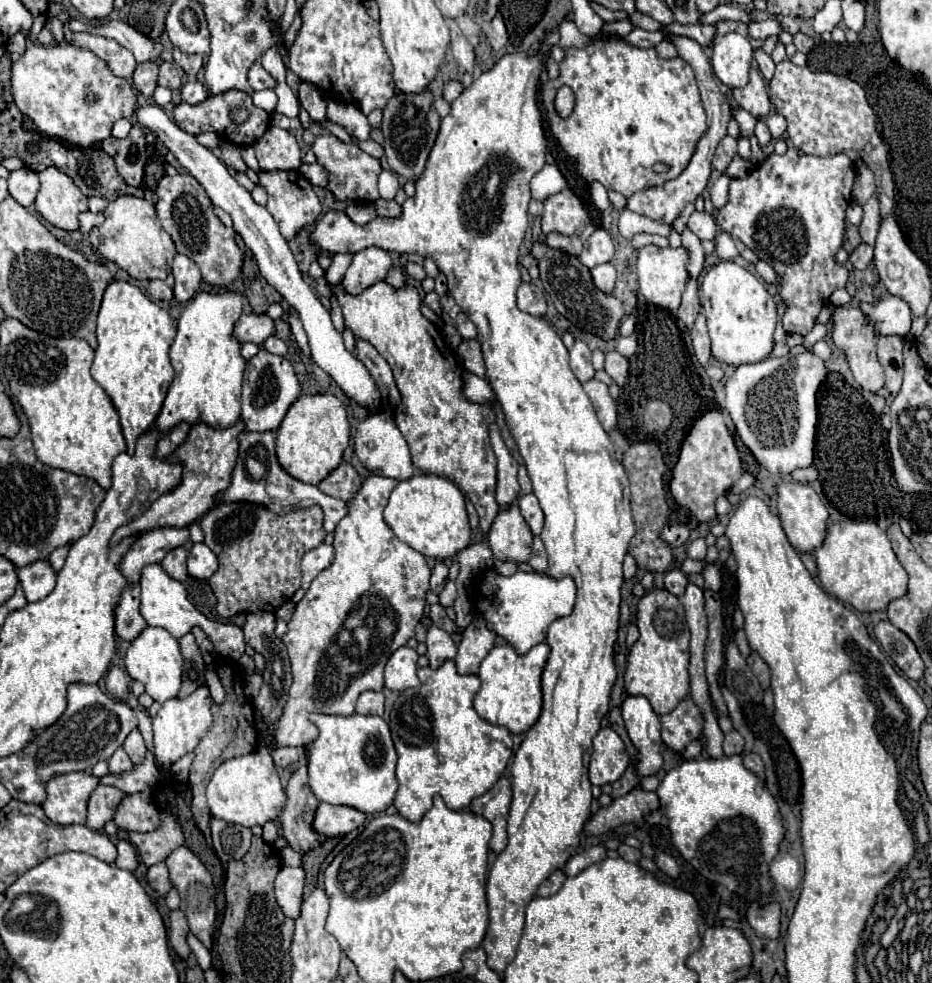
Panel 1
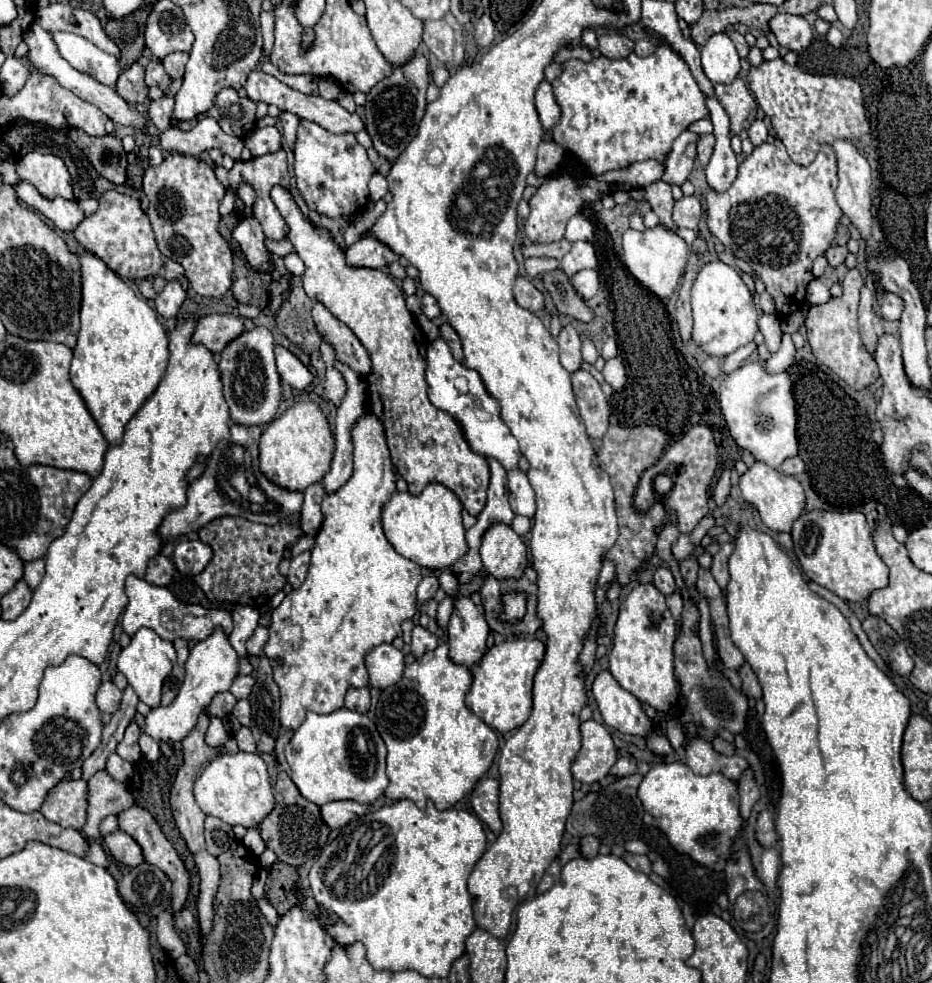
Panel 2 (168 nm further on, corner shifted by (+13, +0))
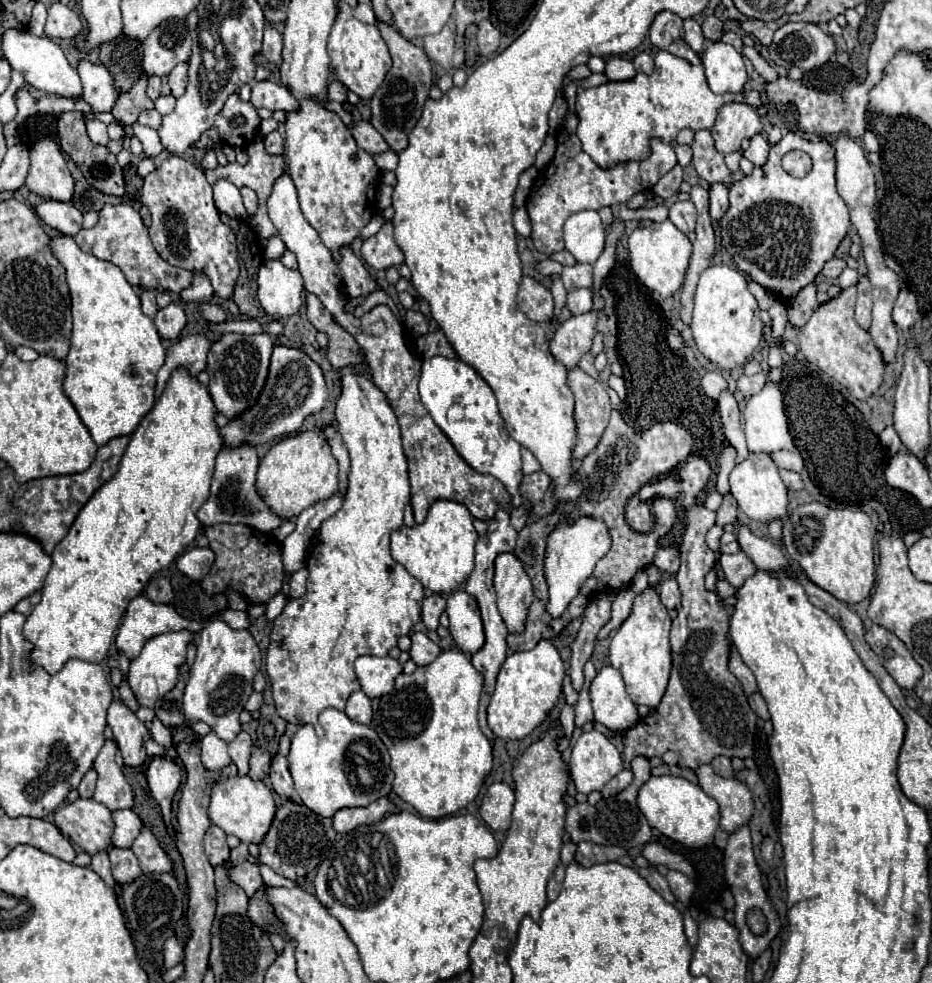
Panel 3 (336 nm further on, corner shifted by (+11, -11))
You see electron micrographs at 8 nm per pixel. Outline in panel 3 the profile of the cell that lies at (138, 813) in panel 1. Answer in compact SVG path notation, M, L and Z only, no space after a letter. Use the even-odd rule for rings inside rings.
M147 826L141 828L141 834L135 838L131 850L139 858L143 872L157 872L157 874L173 872L173 862L169 860L169 856L159 846L157 838L153 836L153 832Z

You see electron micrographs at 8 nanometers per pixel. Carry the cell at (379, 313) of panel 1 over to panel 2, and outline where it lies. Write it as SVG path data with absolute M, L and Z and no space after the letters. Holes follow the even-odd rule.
M275 185L271 189L271 199L273 199L275 207L279 209L279 213L283 215L283 219L285 219L285 223L289 227L287 239L293 243L297 255L305 263L305 273L303 273L305 293L311 299L317 299L319 303L323 303L339 321L343 321L357 335L357 339L363 343L363 347L367 349L367 353L371 357L371 363L373 363L371 373L365 377L365 381L369 385L369 401L373 405L371 409L375 413L379 411L377 415L385 425L393 465L395 465L397 473L407 481L409 493L419 495L429 483L441 483L441 485L445 485L447 489L451 489L459 497L459 501L463 503L463 507L471 515L477 517L481 513L481 509L485 507L485 501L487 501L489 465L487 465L485 457L471 451L471 447L467 445L467 441L463 437L463 431L461 431L459 423L449 413L433 407L429 397L427 397L427 381L425 381L425 367L427 367L425 347L427 347L427 339L421 333L421 329L417 327L415 317L407 311L403 291L381 269L347 265L345 251L335 243L333 235L327 229L321 229L321 227L313 225L307 219L307 215L303 215L303 211L295 203L289 189L285 189L281 185Z

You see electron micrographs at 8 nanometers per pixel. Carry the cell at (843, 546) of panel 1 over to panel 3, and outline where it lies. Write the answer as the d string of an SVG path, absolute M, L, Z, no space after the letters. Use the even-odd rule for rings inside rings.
M819 502L803 504L783 520L783 544L803 574L837 600L857 604L871 594L875 586L875 560L871 520L865 512L831 510Z

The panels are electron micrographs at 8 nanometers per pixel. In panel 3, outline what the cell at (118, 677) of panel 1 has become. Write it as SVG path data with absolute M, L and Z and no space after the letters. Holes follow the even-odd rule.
M119 700L107 710L107 724L111 726L113 738L123 754L127 766L141 766L147 758L145 742L149 740L147 726Z

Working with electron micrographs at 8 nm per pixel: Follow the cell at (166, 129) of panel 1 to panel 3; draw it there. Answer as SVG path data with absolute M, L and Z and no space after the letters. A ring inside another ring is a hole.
M7 30L5 38L3 38L3 56L5 60L11 64L13 70L19 70L25 78L25 82L41 92L47 94L57 94L57 96L65 96L65 98L77 98L83 94L81 88L81 80L75 68L69 66L63 50L59 48L59 44L55 44L53 40L49 40L47 36L33 36L29 32L19 32L19 30Z

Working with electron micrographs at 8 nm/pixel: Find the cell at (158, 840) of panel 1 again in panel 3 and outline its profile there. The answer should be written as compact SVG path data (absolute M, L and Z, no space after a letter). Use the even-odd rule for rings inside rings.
M109 848L109 858L111 858L111 870L113 878L119 884L129 884L141 874L139 860L129 848Z

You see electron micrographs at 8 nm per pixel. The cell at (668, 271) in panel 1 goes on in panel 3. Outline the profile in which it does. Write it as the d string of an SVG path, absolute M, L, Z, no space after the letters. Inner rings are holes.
M669 220L661 224L651 224L647 228L635 228L629 236L629 266L641 284L655 292L659 298L673 296L685 278L691 256L691 242L683 232L679 232Z

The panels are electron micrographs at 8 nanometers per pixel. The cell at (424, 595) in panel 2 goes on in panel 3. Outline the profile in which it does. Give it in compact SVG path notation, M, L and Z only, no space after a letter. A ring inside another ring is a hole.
M433 594L427 596L423 602L423 610L421 610L421 620L429 630L437 630L439 626L439 616L445 610L445 596L443 594Z

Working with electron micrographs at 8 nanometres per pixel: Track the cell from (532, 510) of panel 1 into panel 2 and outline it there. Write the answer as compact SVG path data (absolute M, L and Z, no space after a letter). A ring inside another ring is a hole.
M437 337L429 347L427 347L427 371L425 371L425 379L427 379L427 391L429 391L429 401L449 413L453 419L457 419L457 423L463 429L463 435L469 443L469 447L483 457L493 457L497 459L503 469L507 471L507 487L509 487L509 503L511 509L515 511L515 515L525 515L525 517L533 517L535 515L535 493L533 487L529 485L527 473L523 473L519 469L519 445L517 439L511 435L509 427L503 423L501 415L499 415L499 403L495 397L489 395L489 391L483 385L481 375L475 369L465 367L461 361L453 359L447 343Z

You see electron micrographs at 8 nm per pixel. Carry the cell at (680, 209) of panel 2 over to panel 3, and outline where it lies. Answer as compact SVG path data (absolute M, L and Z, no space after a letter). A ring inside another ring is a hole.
M691 200L687 202L675 202L669 208L669 220L675 224L675 228L679 228L681 232L689 234L695 230L695 222L697 222L697 212Z

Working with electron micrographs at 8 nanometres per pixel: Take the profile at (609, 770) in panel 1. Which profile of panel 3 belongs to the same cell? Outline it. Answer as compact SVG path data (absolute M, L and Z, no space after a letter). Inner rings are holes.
M595 728L583 732L573 744L569 772L571 780L581 794L603 790L603 786L623 770L619 750Z

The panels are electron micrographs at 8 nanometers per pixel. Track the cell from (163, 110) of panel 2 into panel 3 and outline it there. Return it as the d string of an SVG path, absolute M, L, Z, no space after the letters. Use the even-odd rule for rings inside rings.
M147 110L147 112L141 112L139 114L139 124L145 124L145 126L151 126L151 128L159 128L161 126L161 114L157 110Z

